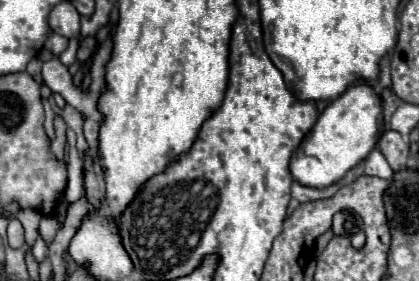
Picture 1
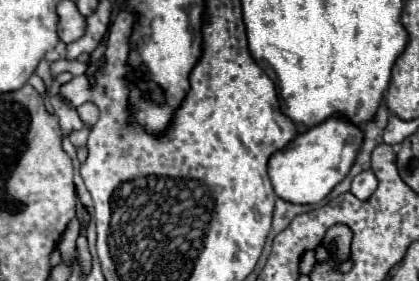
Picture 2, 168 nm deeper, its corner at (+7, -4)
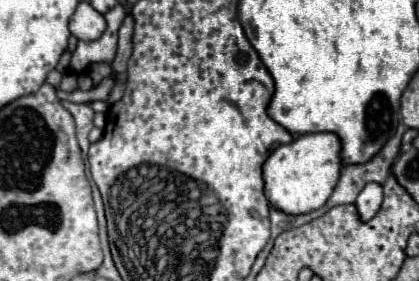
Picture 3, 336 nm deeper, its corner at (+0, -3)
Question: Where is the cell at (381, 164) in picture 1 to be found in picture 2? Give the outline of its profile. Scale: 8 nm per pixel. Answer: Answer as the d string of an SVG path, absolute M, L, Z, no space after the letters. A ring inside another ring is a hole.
M365 170L361 174L357 174L353 178L353 186L351 186L351 192L359 198L359 200L367 200L377 188L377 178L373 174L373 170Z

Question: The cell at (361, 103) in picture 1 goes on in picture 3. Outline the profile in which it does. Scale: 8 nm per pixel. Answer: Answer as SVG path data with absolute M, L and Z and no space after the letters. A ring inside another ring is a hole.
M312 133L300 135L294 141L276 147L270 157L262 165L264 179L264 195L270 205L288 215L302 215L320 209L328 195L332 195L332 187L336 187L336 179L340 177L340 139L332 133Z

